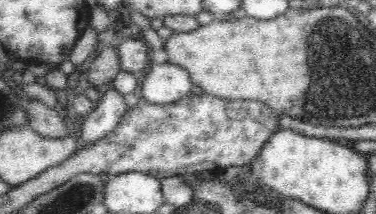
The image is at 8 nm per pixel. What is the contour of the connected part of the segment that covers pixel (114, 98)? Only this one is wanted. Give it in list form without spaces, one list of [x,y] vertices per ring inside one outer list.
[[[113,87],[109,89],[102,101],[82,119],[82,133],[78,138],[79,149],[86,149],[94,143],[98,143],[100,139],[104,139],[106,135],[110,135],[128,107],[124,101],[124,97],[120,95]]]

